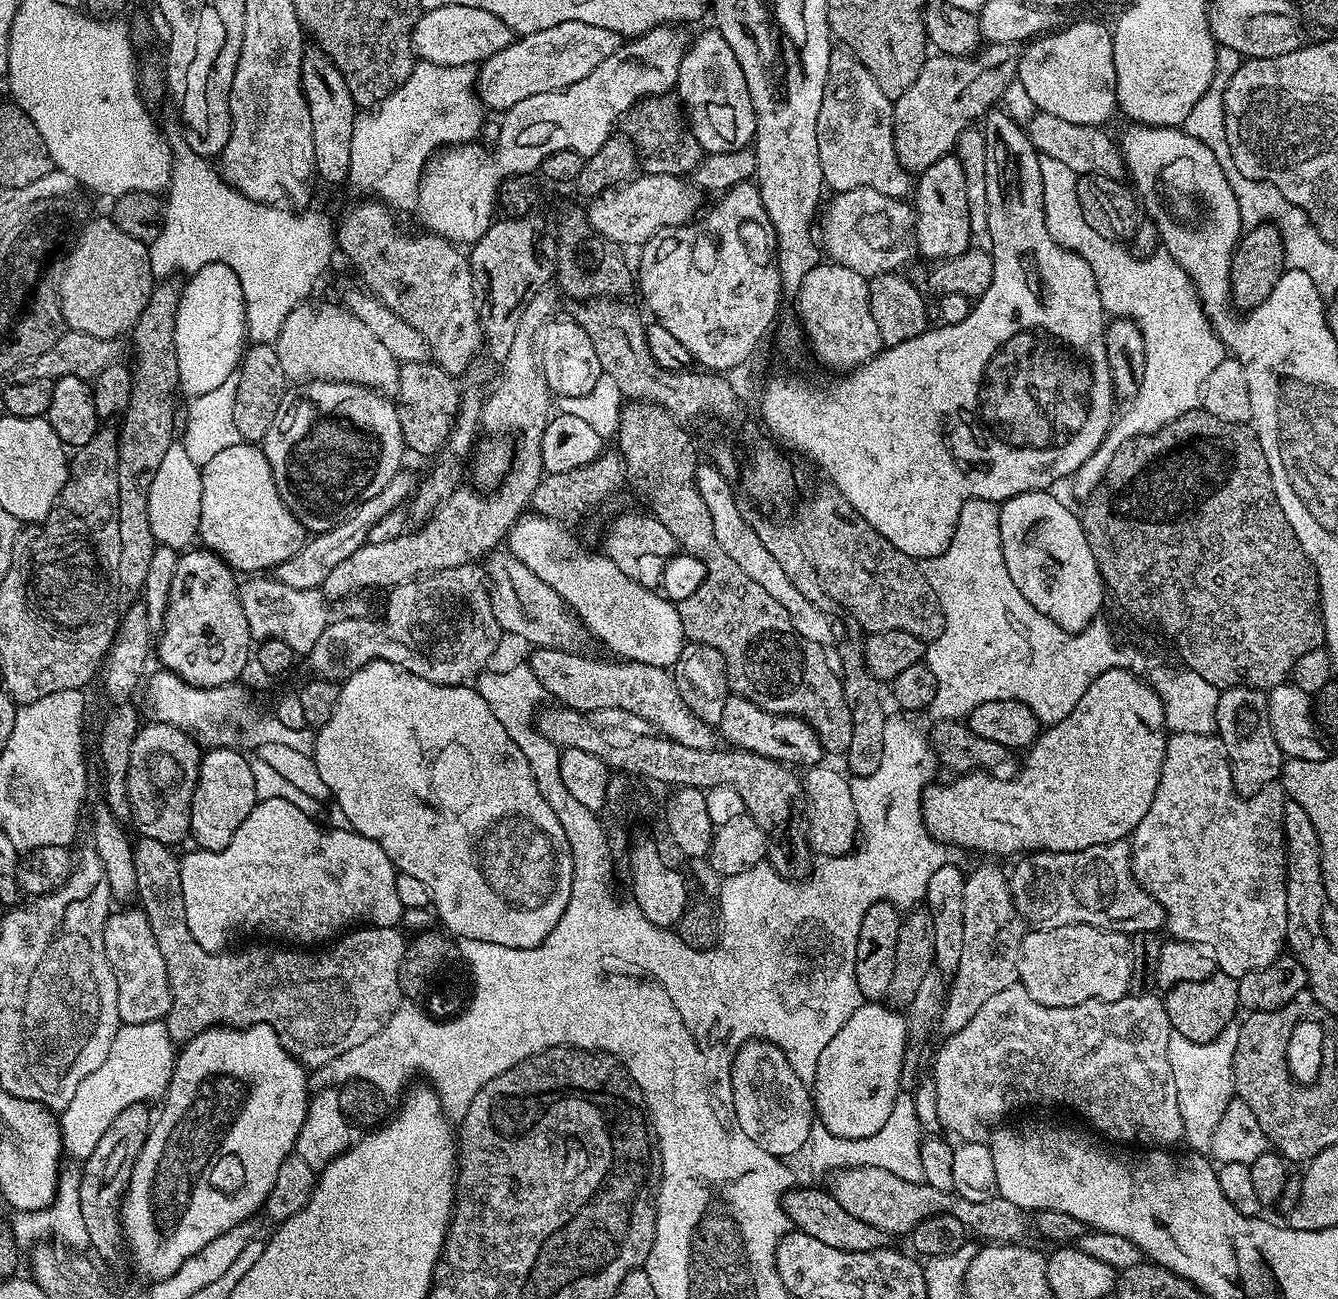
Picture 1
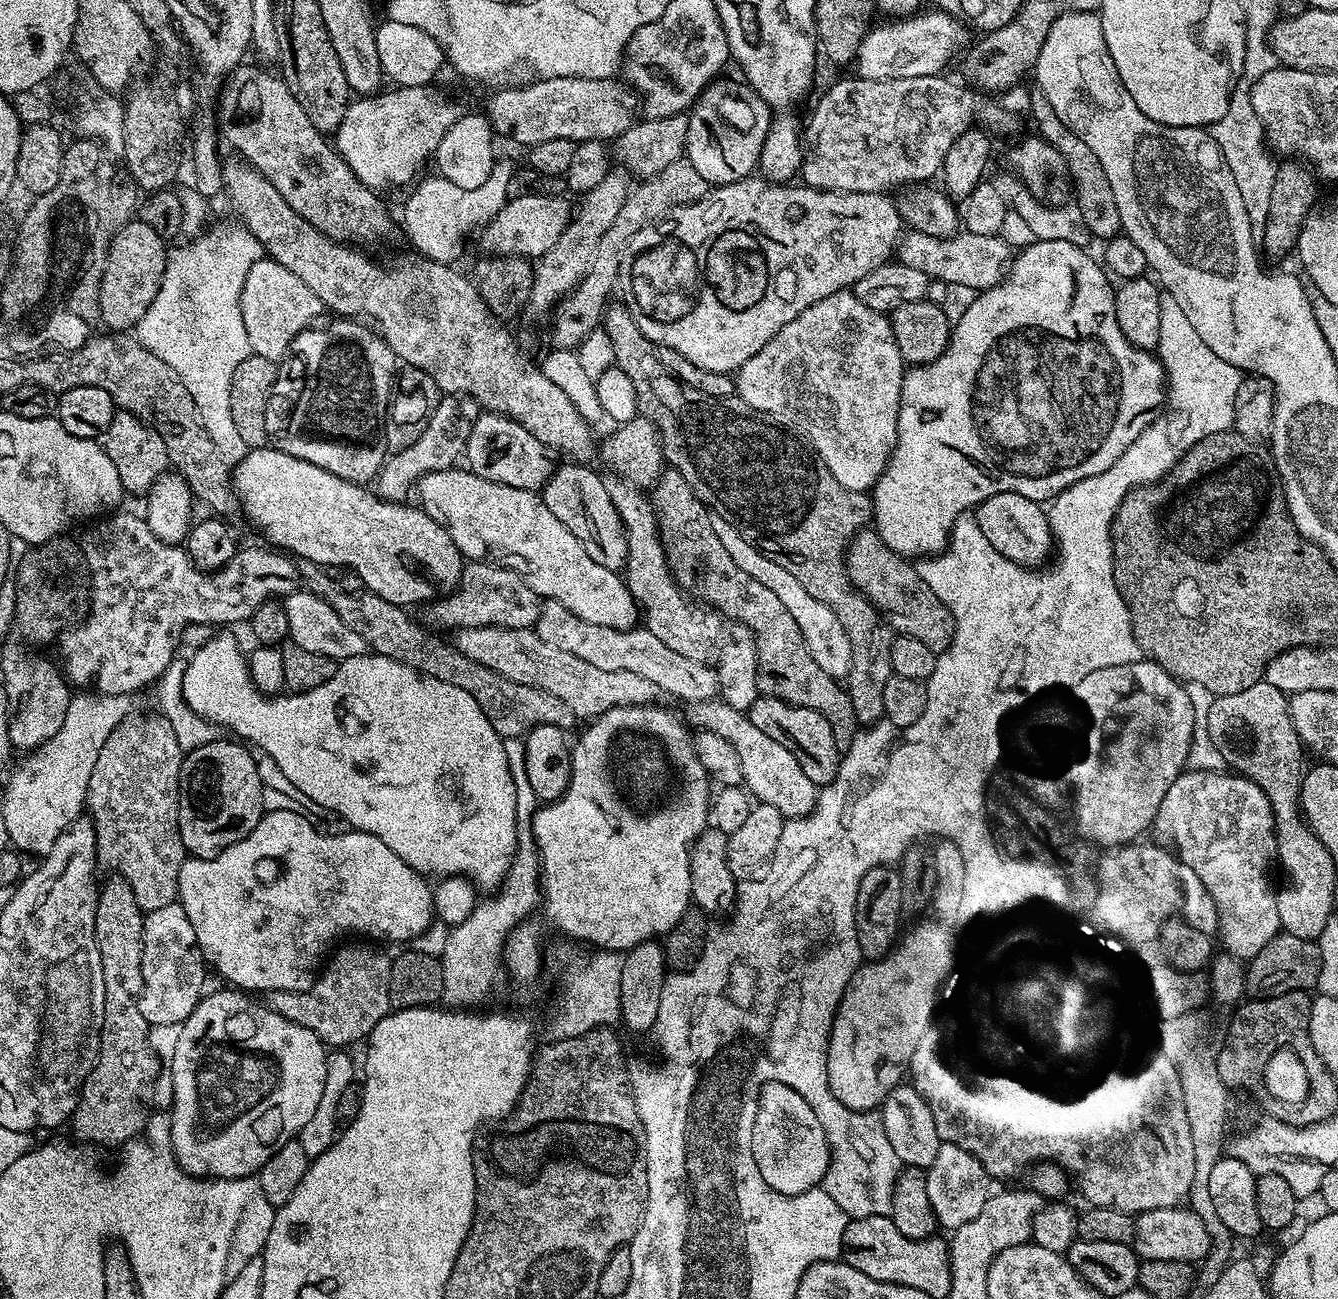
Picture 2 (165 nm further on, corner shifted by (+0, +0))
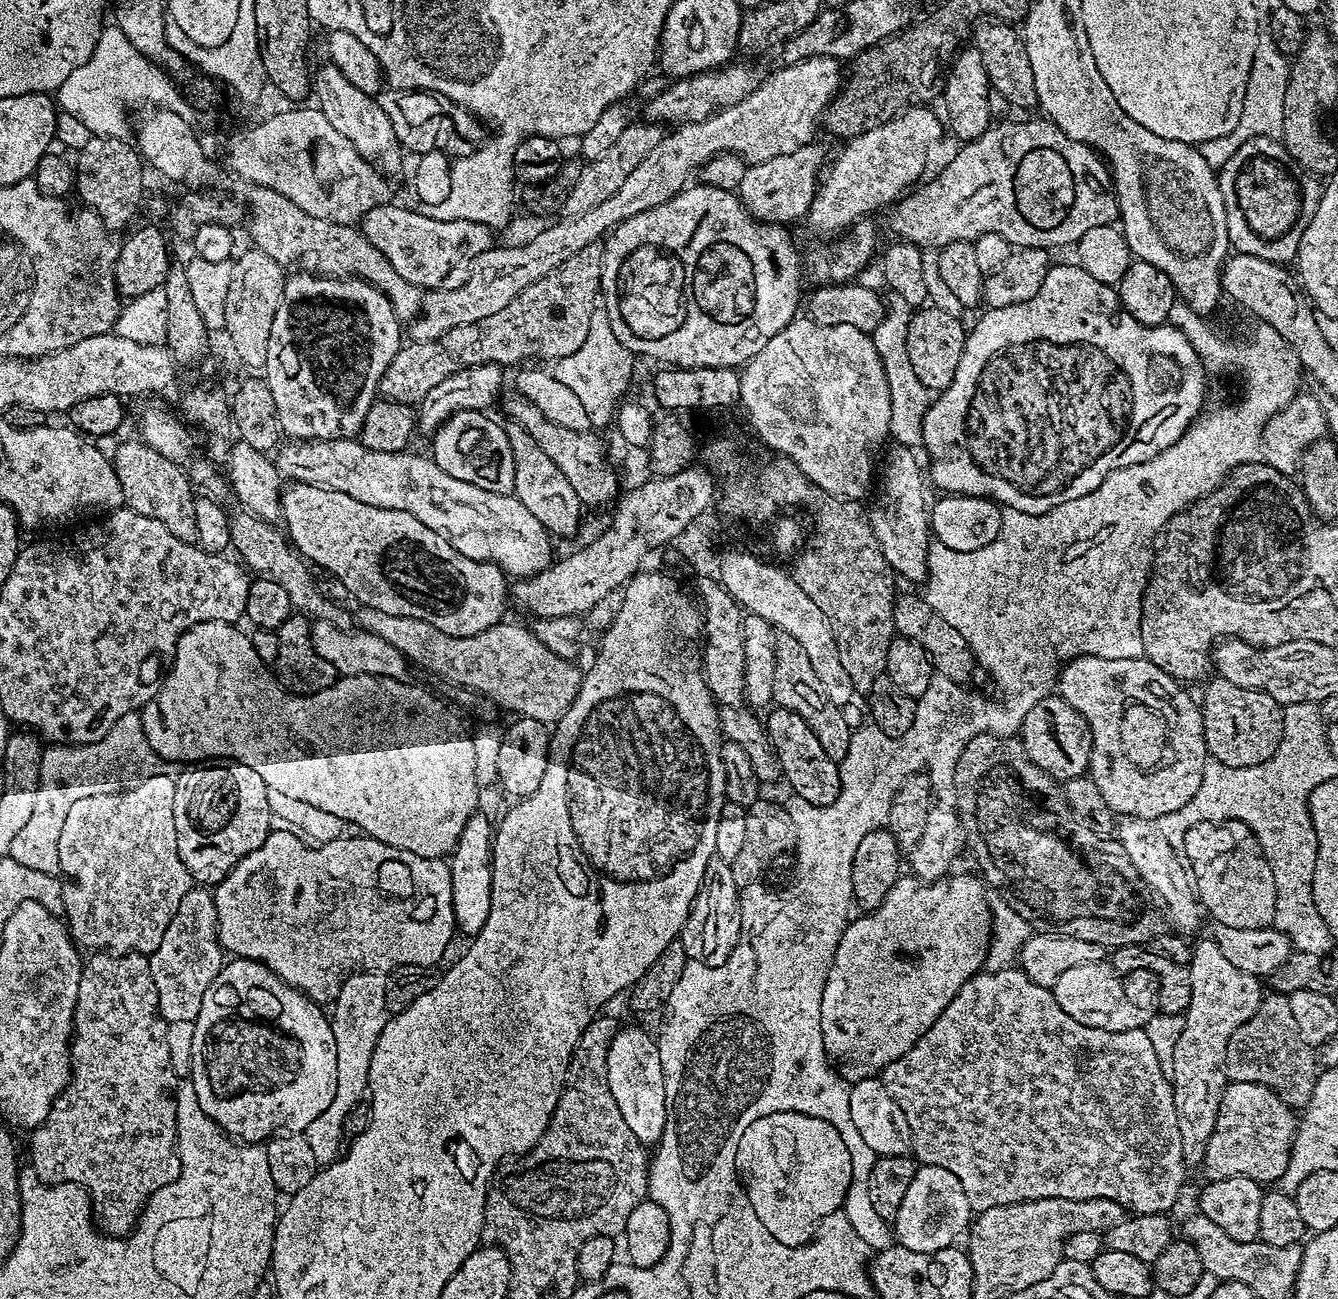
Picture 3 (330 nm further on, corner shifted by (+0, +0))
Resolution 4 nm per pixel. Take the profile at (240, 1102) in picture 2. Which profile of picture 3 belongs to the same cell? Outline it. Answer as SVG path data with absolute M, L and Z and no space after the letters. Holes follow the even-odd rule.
M232 958L225 963L218 978L210 982L210 990L206 990L206 998L202 998L202 1010L198 1010L198 1018L191 1025L190 1031L192 1031L190 1079L194 1086L194 1094L198 1098L198 1106L202 1106L202 1110L219 1128L223 1128L229 1136L241 1142L264 1142L277 1130L300 1132L306 1126L310 1126L310 1122L314 1122L314 1118L318 1118L322 1110L330 1107L330 1101L334 1099L334 1090L338 1090L338 1046L334 1046L332 1021L326 1015L325 1009L306 993L281 980L259 960Z

